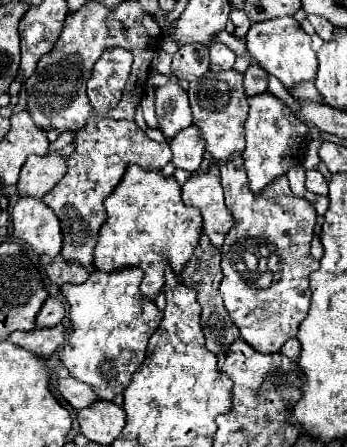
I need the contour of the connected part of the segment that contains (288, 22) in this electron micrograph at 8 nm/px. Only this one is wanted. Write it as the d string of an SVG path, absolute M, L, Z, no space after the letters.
M291 16L251 24L245 44L259 66L265 68L271 76L279 78L285 88L291 88L303 80L313 80L317 74L317 54L311 48L311 36Z

